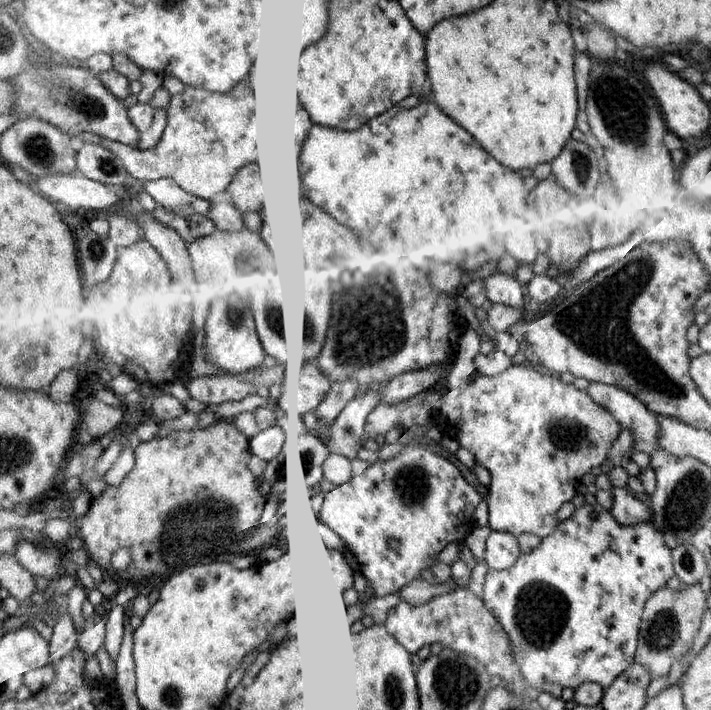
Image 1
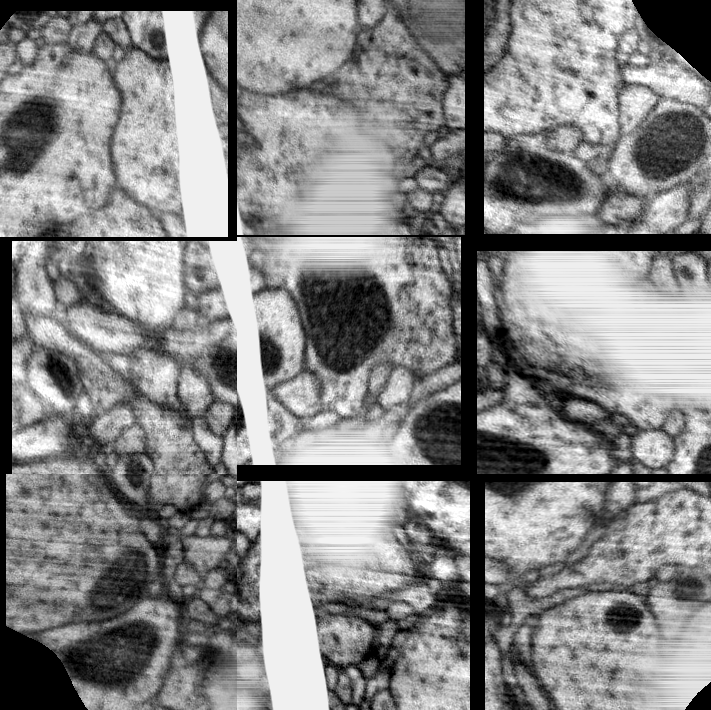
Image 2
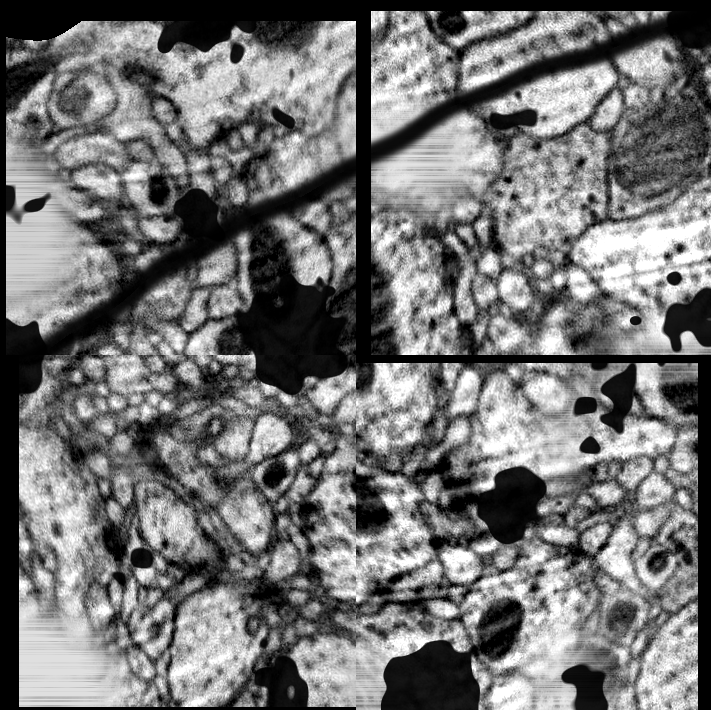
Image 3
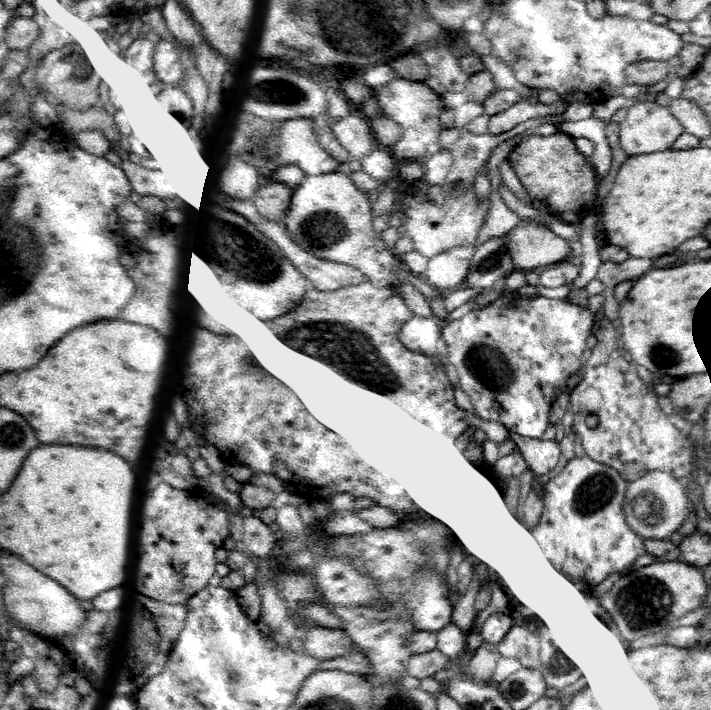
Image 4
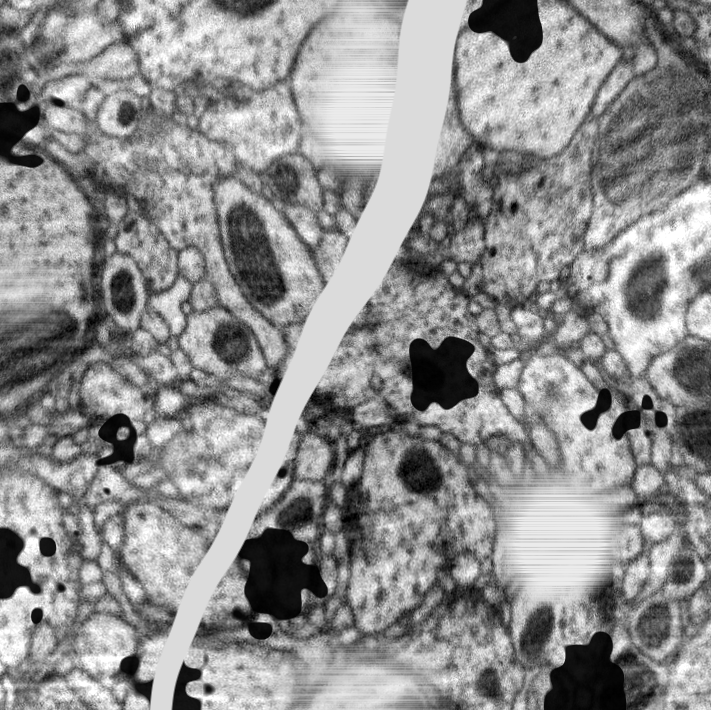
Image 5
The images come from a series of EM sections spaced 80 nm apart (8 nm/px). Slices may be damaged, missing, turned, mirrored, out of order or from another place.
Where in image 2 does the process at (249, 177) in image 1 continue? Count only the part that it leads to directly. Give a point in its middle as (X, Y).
(204, 267)

